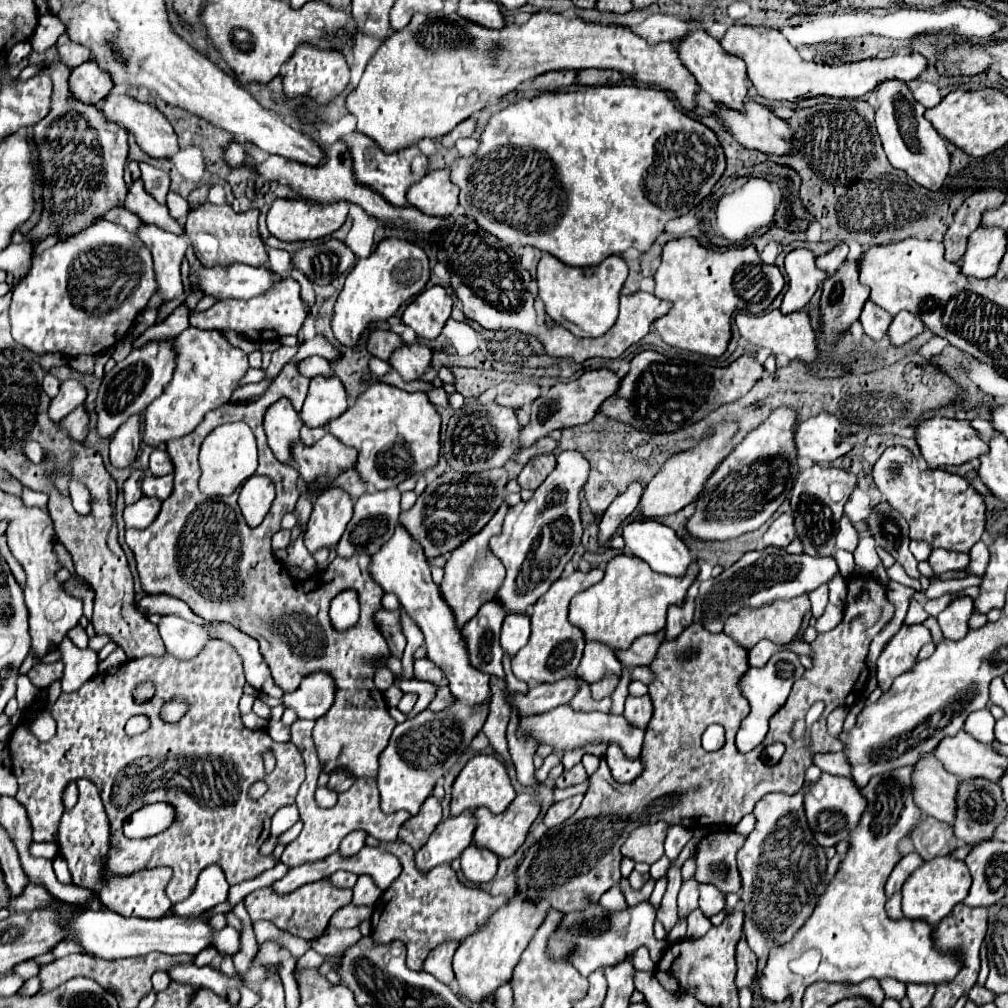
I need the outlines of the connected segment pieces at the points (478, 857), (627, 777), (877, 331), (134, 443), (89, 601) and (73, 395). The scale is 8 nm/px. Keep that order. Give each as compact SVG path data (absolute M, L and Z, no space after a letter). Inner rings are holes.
M470 844L462 852L460 860L464 876L476 884L490 882L498 870L498 856L486 848L478 848L476 844Z
M610 746L604 758L606 758L608 766L610 766L610 772L612 772L614 780L622 782L622 784L634 782L642 774L642 770L644 770L644 764L640 762L640 756L630 760L630 758L626 758L622 754L620 746Z
M866 302L864 310L860 314L860 322L864 326L864 332L872 338L872 340L882 340L888 332L888 326L892 322L892 316L886 314L880 306L876 306L874 302Z
M142 418L126 420L114 438L110 438L110 462L116 468L128 468L134 462L140 448L140 420Z
M70 578L66 584L64 584L66 591L73 596L79 597L83 603L83 613L87 617L88 621L91 621L93 615L94 598L95 594L93 590L90 590L88 586L80 584L76 578Z
M64 380L60 384L60 392L58 396L52 400L50 404L50 418L54 422L60 422L62 418L66 418L76 406L80 406L86 400L86 388L78 382L78 380Z

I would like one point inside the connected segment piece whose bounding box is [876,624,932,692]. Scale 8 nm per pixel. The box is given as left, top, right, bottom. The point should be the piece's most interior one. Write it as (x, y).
(899, 656)

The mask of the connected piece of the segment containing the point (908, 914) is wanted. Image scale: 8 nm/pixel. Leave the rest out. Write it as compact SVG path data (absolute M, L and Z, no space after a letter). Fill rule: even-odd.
M936 856L922 864L922 868L916 868L908 882L902 886L902 910L904 918L908 920L924 920L930 926L938 924L942 918L946 918L952 908L962 902L970 888L970 872L966 870L966 864L962 860L956 860L954 856Z

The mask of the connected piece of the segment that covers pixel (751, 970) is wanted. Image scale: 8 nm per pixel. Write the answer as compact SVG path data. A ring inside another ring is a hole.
M742 936L738 946L736 946L736 966L738 966L738 974L736 974L736 986L744 988L744 986L752 986L754 974L756 974L756 954L748 948L746 938Z

